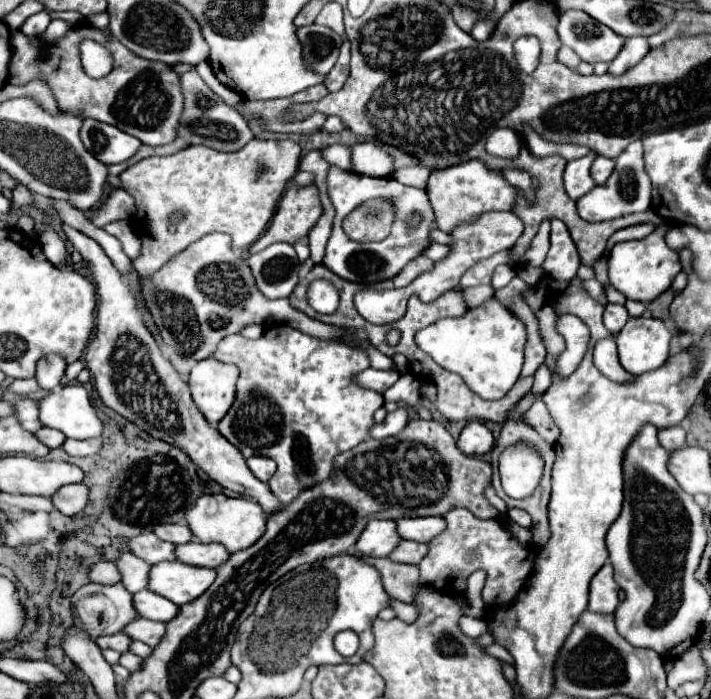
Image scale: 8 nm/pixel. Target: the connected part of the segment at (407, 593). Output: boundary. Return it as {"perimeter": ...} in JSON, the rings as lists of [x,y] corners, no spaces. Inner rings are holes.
{"perimeter":[[[384,557],[384,559],[366,559],[366,561],[372,563],[380,571],[384,589],[392,599],[398,599],[402,603],[414,603],[414,597],[416,597],[418,589],[424,587],[424,583],[420,581],[418,565],[394,563],[388,557]]]}

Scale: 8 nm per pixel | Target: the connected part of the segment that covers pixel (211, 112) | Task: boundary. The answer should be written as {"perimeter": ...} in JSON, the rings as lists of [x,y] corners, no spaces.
{"perimeter":[[[194,67],[190,71],[186,71],[184,75],[180,75],[180,85],[182,85],[182,95],[184,95],[184,111],[182,111],[182,117],[178,123],[178,139],[174,139],[170,145],[160,145],[160,147],[142,145],[142,149],[138,149],[138,153],[134,157],[130,157],[130,161],[124,161],[122,165],[112,165],[110,175],[120,175],[124,169],[128,169],[130,165],[138,163],[144,157],[172,155],[172,153],[176,153],[188,145],[196,145],[196,143],[218,149],[218,151],[238,151],[254,137],[248,123],[244,121],[244,117],[238,111],[234,111],[232,107],[228,107],[216,93],[212,93],[212,89],[200,79],[200,75],[196,73]]]}

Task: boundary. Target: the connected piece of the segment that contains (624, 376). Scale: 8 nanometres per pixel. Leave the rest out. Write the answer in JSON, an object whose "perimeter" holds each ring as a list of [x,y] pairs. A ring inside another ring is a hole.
{"perimeter":[[[604,337],[602,341],[596,343],[594,347],[594,365],[612,381],[630,381],[632,375],[628,371],[622,369],[620,361],[618,361],[618,353],[616,353],[616,337]]]}

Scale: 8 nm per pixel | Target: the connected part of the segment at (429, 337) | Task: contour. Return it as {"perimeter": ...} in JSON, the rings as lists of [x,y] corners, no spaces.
{"perimeter":[[[492,297],[480,307],[468,309],[462,317],[438,319],[436,323],[420,329],[415,341],[441,367],[458,373],[482,399],[502,399],[520,375],[524,363],[526,327],[524,321],[514,317],[514,313]]]}

